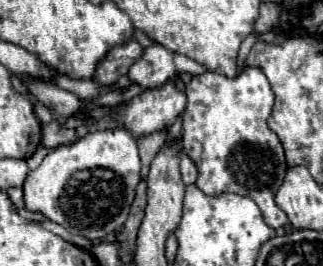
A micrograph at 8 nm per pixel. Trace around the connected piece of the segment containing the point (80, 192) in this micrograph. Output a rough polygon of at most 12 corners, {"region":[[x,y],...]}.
{"region":[[127,129],[51,149],[25,209],[105,239],[127,221],[141,159]]}

